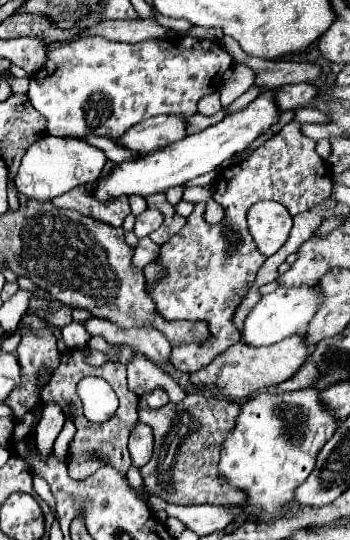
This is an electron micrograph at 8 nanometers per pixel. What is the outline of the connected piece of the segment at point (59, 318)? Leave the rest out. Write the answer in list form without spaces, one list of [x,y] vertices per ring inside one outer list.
[[[62,306],[58,312],[54,312],[54,314],[46,314],[46,316],[38,312],[38,316],[44,318],[44,320],[48,320],[48,324],[58,326],[58,328],[64,328],[66,324],[72,322],[72,310],[70,310],[68,306]]]

